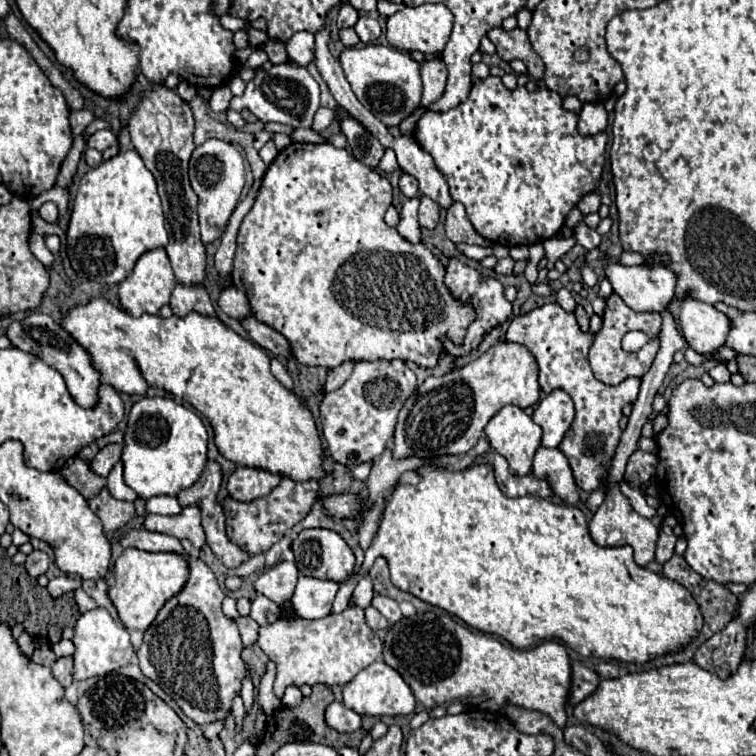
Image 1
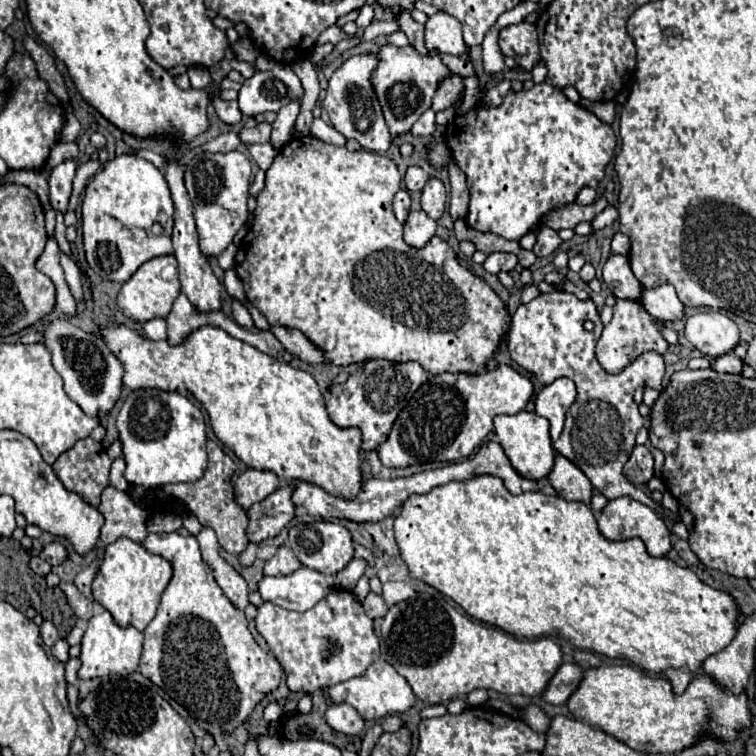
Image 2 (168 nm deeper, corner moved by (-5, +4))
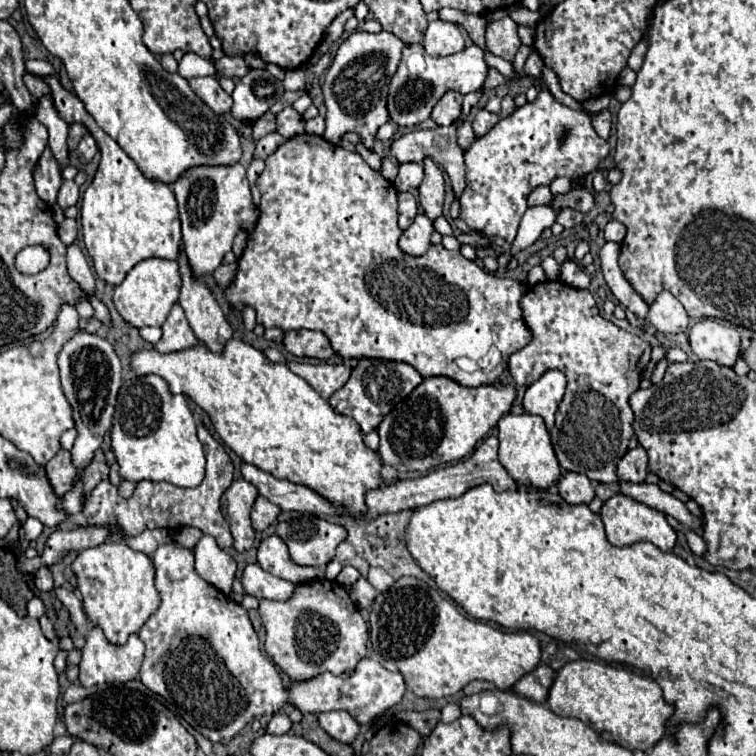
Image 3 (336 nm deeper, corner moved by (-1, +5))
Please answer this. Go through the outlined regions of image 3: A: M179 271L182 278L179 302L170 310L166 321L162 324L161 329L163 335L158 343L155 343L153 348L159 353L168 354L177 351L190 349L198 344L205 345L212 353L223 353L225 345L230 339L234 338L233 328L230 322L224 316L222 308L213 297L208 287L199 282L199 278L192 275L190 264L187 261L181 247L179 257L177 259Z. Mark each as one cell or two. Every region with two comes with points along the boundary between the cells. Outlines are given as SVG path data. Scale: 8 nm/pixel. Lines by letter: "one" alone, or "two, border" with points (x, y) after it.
A: two, border (179, 302), (187, 318), (187, 323), (199, 343)

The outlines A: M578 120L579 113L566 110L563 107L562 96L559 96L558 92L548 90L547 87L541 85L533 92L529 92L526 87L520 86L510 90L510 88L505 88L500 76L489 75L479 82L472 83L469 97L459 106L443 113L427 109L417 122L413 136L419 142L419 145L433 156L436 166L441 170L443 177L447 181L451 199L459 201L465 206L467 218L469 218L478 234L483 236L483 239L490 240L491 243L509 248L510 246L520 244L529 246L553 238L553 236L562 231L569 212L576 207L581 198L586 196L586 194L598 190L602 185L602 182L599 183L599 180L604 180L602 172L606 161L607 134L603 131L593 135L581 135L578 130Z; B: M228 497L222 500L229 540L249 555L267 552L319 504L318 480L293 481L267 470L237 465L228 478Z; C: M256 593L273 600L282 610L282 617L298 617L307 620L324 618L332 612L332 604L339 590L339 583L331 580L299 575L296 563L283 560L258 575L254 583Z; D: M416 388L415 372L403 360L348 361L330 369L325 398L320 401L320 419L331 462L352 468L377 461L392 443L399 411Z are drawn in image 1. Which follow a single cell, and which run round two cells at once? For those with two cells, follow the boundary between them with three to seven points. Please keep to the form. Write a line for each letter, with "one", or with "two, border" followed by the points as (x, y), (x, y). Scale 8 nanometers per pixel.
A: one
B: two, border (282, 477), (280, 482), (265, 495), (251, 501), (238, 501), (228, 497)
C: two, border (299, 575), (295, 581), (294, 589), (285, 603), (295, 615)
D: two, border (356, 362), (352, 366), (348, 378), (337, 389), (326, 392)

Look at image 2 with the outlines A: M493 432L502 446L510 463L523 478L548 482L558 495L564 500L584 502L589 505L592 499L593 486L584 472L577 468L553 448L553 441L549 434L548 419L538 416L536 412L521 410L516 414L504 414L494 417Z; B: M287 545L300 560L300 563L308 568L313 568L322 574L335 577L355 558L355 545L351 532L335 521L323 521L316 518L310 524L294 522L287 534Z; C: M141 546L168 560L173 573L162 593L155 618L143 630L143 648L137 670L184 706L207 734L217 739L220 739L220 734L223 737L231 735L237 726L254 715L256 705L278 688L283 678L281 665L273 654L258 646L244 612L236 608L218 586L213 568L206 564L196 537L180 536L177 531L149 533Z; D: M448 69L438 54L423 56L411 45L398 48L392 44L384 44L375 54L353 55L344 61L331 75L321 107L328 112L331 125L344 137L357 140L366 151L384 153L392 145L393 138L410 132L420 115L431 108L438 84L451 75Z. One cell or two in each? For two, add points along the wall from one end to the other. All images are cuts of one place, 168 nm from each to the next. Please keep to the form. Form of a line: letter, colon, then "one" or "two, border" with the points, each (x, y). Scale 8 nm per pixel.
A: two, border (556, 452), (553, 465), (547, 473), (545, 480)
B: one
C: one
D: two, border (375, 54), (377, 63), (370, 72), (370, 84), (379, 103), (383, 120), (392, 138)

